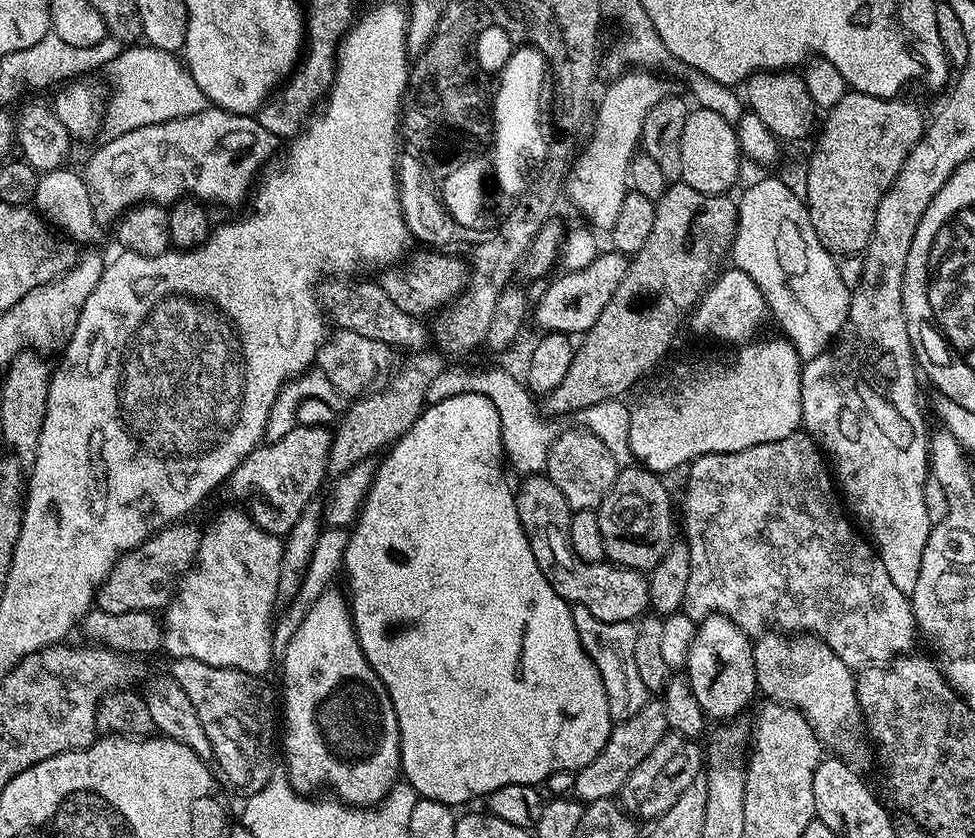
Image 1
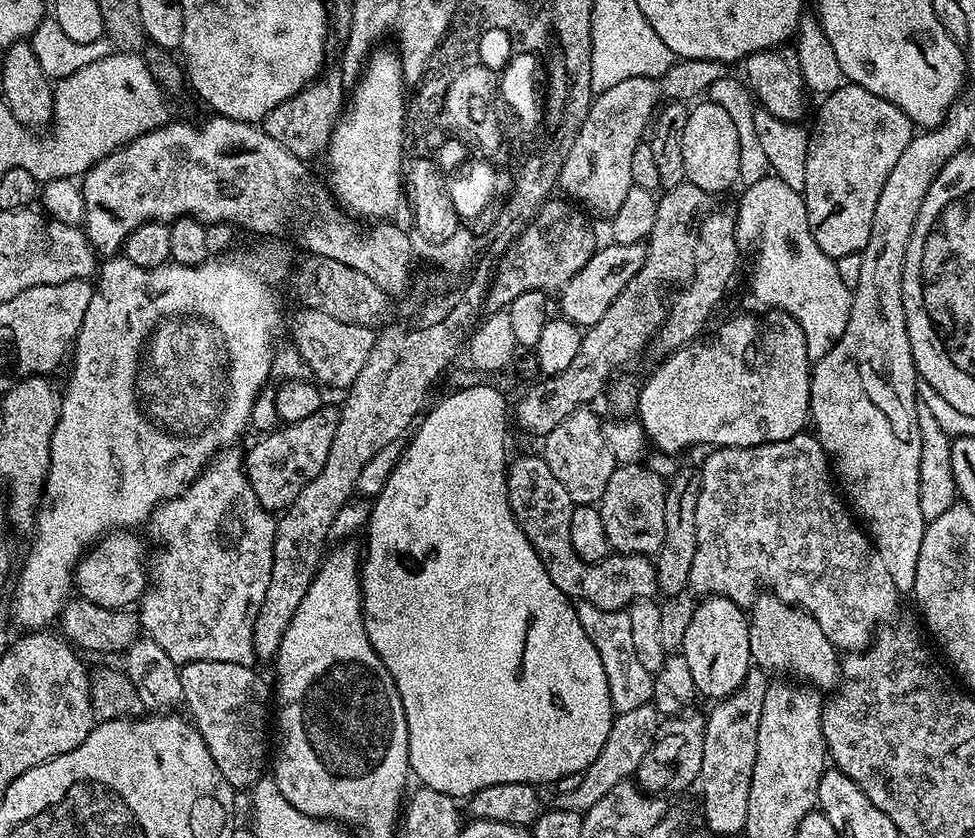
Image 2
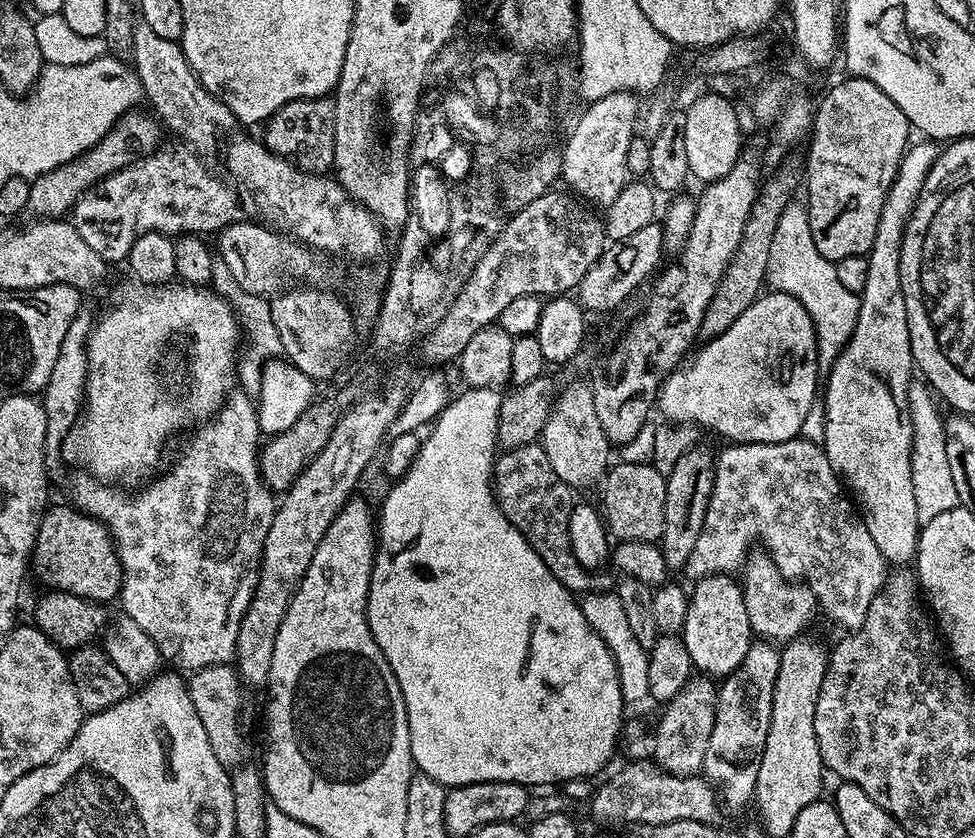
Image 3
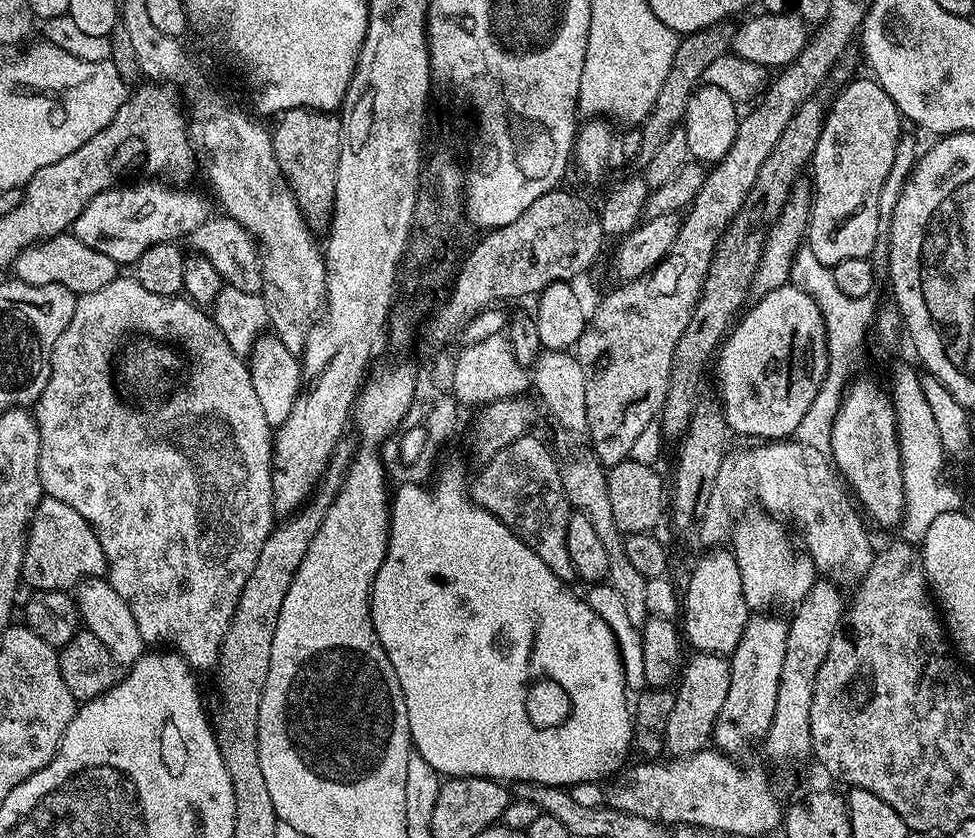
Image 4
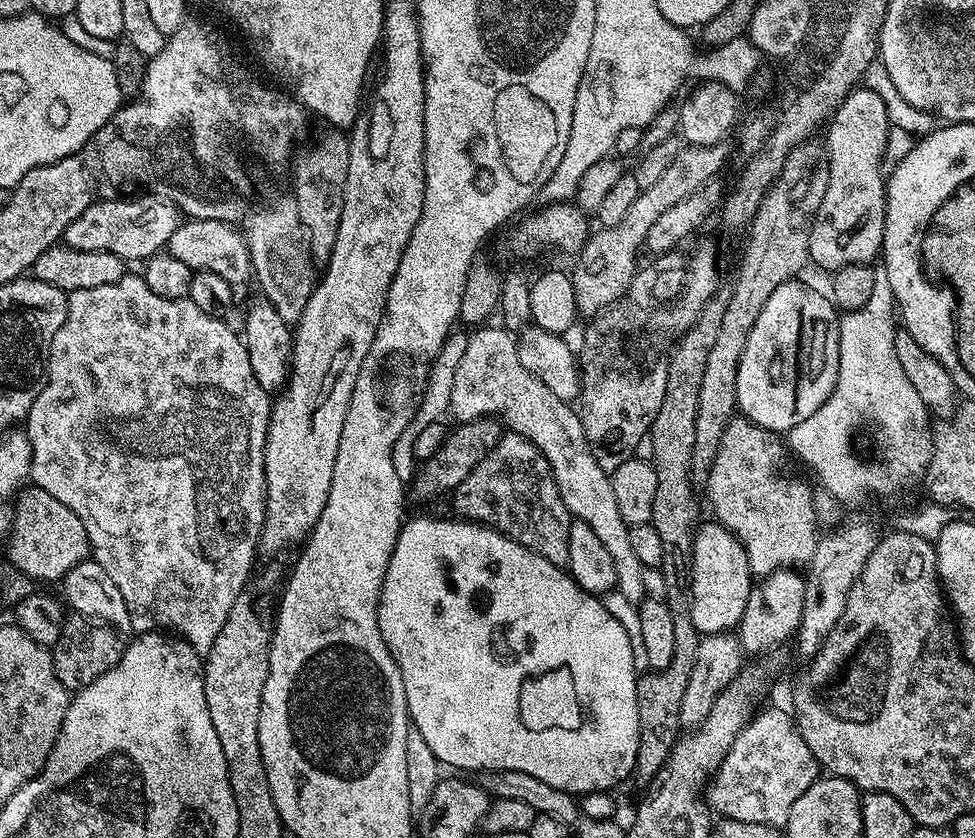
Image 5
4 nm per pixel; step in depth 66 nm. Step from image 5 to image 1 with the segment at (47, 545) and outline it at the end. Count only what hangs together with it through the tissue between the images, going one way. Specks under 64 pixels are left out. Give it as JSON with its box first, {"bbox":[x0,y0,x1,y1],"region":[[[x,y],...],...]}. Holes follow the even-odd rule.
{"bbox":[95,522,201,614],"region":[[[173,522],[167,528],[161,528],[151,538],[144,541],[138,548],[124,553],[110,570],[103,584],[96,589],[95,607],[106,610],[106,614],[126,614],[127,612],[156,612],[163,609],[172,599],[178,581],[196,562],[196,555],[200,549],[201,529],[195,528],[189,522]]]}

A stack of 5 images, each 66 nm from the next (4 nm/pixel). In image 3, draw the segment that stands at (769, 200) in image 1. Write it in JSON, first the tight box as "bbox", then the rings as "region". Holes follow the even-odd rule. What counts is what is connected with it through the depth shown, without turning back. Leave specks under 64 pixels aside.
{"bbox":[766,203,860,362],"region":[[[788,203],[782,210],[782,216],[778,218],[774,242],[770,246],[766,280],[775,291],[790,294],[798,298],[798,302],[802,302],[806,314],[810,314],[812,325],[816,327],[816,350],[819,359],[825,362],[836,360],[839,352],[846,346],[850,334],[854,334],[860,298],[857,293],[842,286],[835,263],[818,254],[818,246],[814,246],[814,238],[810,234],[808,210],[803,203]]]}

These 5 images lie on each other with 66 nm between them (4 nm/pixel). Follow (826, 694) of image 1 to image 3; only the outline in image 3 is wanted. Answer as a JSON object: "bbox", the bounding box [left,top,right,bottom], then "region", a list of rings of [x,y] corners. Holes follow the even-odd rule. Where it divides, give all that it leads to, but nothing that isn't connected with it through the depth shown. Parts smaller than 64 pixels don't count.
{"bbox":[742,551,817,646],"region":[[[756,551],[745,560],[742,569],[746,614],[750,614],[750,626],[761,641],[783,646],[807,629],[804,627],[812,620],[812,608],[814,612],[817,607],[816,595],[803,582],[786,580],[767,552]]]}

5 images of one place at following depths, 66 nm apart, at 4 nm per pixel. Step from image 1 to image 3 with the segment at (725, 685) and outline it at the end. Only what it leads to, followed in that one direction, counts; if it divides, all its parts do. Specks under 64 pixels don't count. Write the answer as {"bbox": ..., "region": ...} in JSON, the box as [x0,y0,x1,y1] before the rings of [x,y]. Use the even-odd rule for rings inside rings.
{"bbox":[683,575,754,678],"region":[[[731,575],[704,576],[695,581],[688,597],[686,622],[683,637],[686,650],[690,650],[693,669],[709,678],[723,678],[732,675],[734,670],[746,658],[746,650],[754,642],[754,633],[750,626],[750,614],[746,614],[744,590],[736,584]]]}

